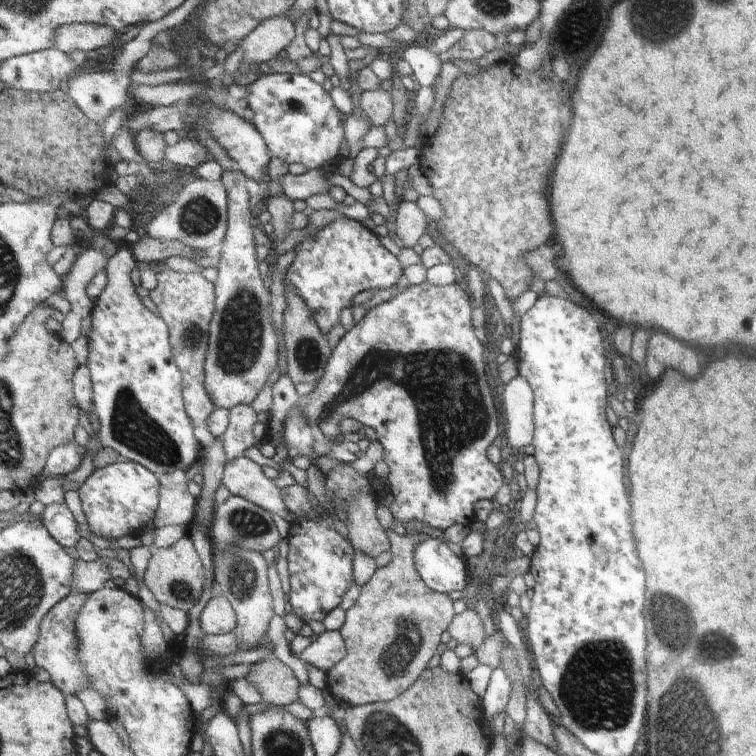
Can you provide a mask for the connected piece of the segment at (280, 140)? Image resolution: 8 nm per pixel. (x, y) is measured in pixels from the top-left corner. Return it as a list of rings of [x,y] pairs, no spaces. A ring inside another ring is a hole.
[[[272,73],[261,75],[260,79],[250,85],[250,108],[255,112],[254,126],[264,136],[270,152],[288,165],[298,163],[306,166],[308,171],[324,168],[343,161],[340,150],[347,140],[347,122],[350,115],[338,110],[334,96],[324,90],[324,86],[315,82],[309,75]]]

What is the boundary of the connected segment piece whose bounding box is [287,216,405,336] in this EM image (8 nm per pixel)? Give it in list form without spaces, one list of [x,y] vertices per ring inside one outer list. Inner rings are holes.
[[[342,216],[322,230],[309,231],[309,234],[308,239],[297,246],[298,256],[287,276],[294,284],[294,292],[308,302],[326,336],[341,324],[342,310],[351,308],[358,294],[388,289],[400,284],[405,276],[398,256],[392,254],[363,222]]]

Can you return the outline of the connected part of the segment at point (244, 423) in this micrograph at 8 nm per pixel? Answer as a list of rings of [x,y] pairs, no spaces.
[[[249,405],[231,410],[231,426],[223,437],[229,462],[246,456],[246,450],[258,447],[254,438],[254,426],[258,424],[258,412]]]

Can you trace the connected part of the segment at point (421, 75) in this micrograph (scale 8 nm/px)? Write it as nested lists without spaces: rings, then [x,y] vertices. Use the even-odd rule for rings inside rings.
[[[420,40],[408,45],[403,59],[412,66],[418,87],[439,87],[442,63],[445,60],[443,55],[428,50],[428,42]]]

